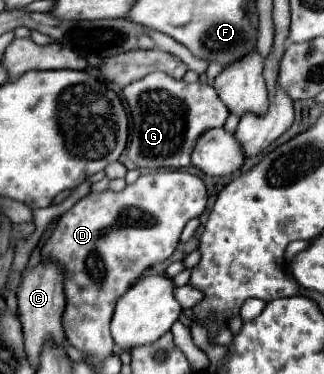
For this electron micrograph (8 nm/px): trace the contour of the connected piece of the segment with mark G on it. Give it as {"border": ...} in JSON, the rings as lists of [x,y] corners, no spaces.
{"border":[[[162,71],[126,85],[124,99],[128,101],[132,115],[132,143],[128,147],[128,157],[136,167],[150,171],[156,171],[158,167],[188,167],[198,137],[208,129],[222,127],[230,115],[212,85],[200,81],[186,83],[184,79],[172,79]]]}

